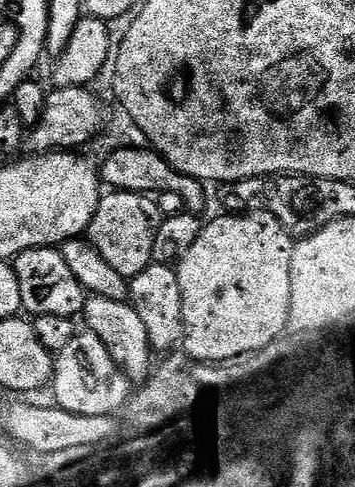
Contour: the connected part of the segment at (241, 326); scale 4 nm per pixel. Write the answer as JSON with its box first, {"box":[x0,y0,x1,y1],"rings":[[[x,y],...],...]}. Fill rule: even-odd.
{"box":[175,213,294,363],"rings":[[[225,213],[222,216],[222,219],[202,226],[201,236],[184,248],[175,267],[179,293],[183,297],[183,351],[196,363],[228,363],[254,355],[259,349],[278,342],[284,336],[281,334],[285,327],[290,326],[294,240],[270,215]]]}

